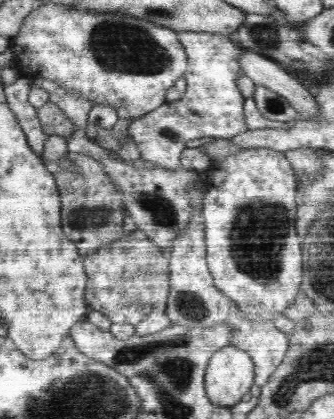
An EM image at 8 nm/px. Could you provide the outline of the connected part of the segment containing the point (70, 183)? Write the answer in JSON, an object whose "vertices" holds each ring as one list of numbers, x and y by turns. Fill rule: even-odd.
{"vertices":[[73,150,69,152,69,157,81,173,61,168,54,161,47,161,46,168,54,174,58,185,62,205,62,227,66,237,78,246,79,253,85,258,103,245,125,237,123,227,126,211,120,193,97,160]]}

